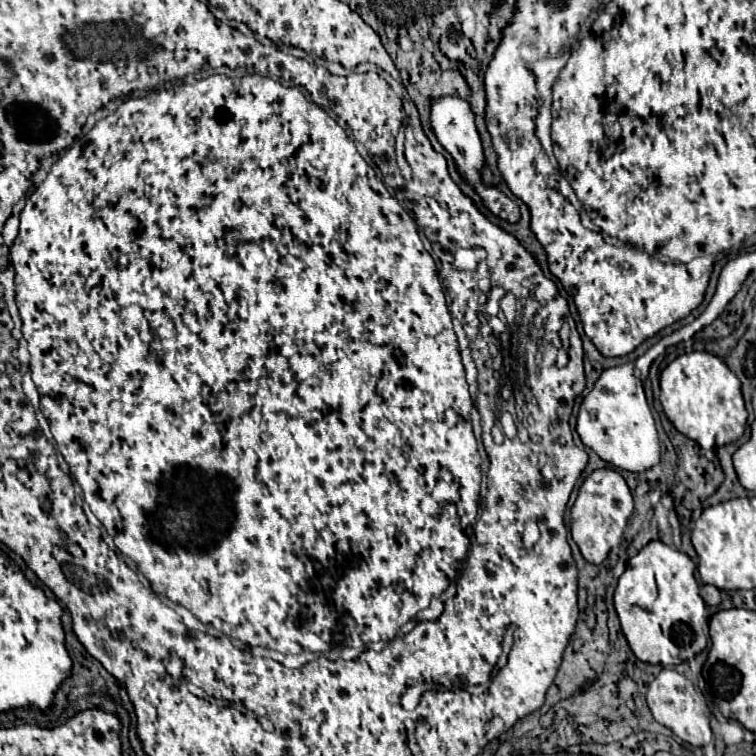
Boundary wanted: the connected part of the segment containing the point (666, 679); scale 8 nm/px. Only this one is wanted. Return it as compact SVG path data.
M663 669L649 685L647 691L647 705L655 717L657 723L669 727L677 737L687 741L693 747L705 747L713 741L713 733L709 727L709 707L705 703L705 697L695 685L677 673L675 669Z

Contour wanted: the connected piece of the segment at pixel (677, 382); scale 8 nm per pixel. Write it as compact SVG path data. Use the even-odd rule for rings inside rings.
M693 351L671 361L661 373L661 405L669 421L679 433L697 441L703 449L713 449L737 441L747 423L747 409L741 395L741 385L727 365L707 353Z

